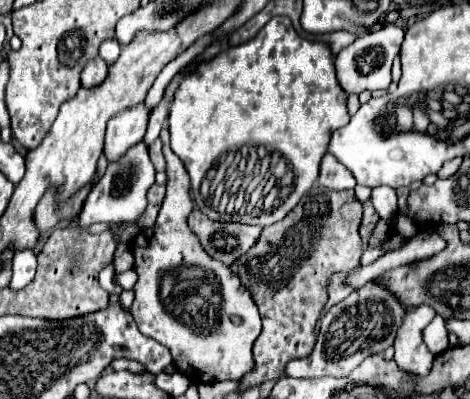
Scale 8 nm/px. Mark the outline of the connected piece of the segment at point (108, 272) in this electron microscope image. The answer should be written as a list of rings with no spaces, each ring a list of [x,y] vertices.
[[[113,264],[107,265],[99,273],[99,283],[110,294],[115,293],[120,295],[123,289],[119,285],[113,283],[113,277],[115,275]]]

